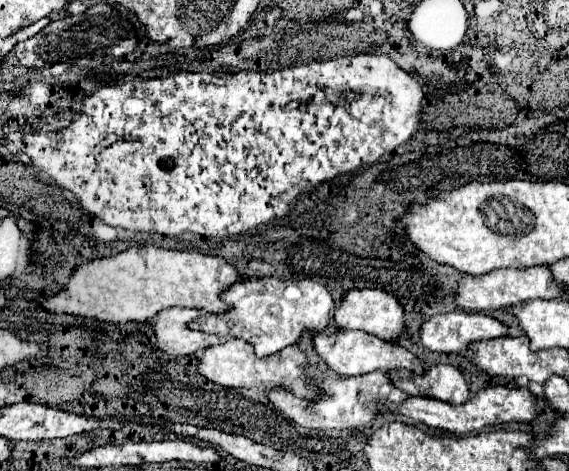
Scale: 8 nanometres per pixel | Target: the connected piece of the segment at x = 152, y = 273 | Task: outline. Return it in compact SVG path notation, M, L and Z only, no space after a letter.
M134 246L116 256L96 258L76 266L66 288L56 296L42 300L42 308L52 314L72 314L106 324L146 322L152 320L158 310L170 306L222 314L228 310L228 306L220 300L220 292L238 280L242 280L242 276L236 272L236 268L218 256Z

